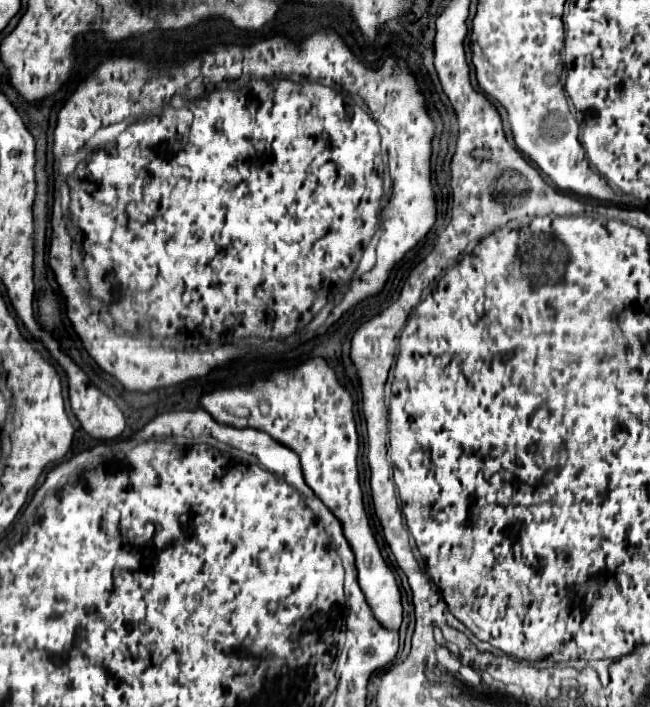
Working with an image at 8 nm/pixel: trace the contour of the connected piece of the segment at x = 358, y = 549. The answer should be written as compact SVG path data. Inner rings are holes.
M313 358L307 360L305 364L301 364L295 370L287 370L287 372L275 372L271 374L269 380L259 380L251 386L241 386L241 388L219 388L211 394L205 394L201 398L201 406L221 424L229 424L235 428L255 428L261 432L267 432L271 438L275 438L277 442L285 444L287 448L291 448L293 452L299 454L301 458L301 468L305 474L305 482L307 486L311 486L311 490L315 492L315 496L339 518L339 522L343 524L343 532L347 542L351 544L351 550L357 558L357 572L359 572L359 586L375 614L375 618L385 624L387 628L399 630L401 626L401 594L399 594L399 586L395 582L393 572L389 570L389 566L385 564L381 550L377 546L377 540L371 532L369 526L369 518L363 506L363 492L359 486L359 472L357 472L357 430L355 430L355 420L353 420L353 400L349 396L349 392L341 386L341 382L337 380L333 368L323 360L323 358ZM261 402L267 402L267 410L261 410ZM245 408L245 412L241 414L239 410Z

